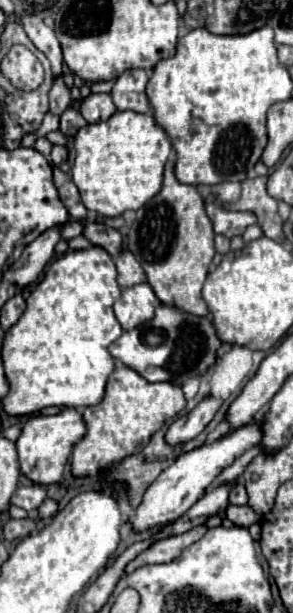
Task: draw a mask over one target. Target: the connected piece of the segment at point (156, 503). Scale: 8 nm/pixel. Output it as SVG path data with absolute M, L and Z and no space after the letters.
M252 423L252 425L244 425L236 431L232 431L230 435L226 435L210 445L202 445L190 453L180 455L166 471L162 471L162 475L144 493L142 503L136 507L134 515L128 519L128 523L132 525L132 531L142 533L146 529L152 529L158 523L160 525L174 523L174 519L182 517L206 493L206 489L216 479L216 475L220 475L222 469L230 467L234 463L234 459L238 459L246 449L254 447L260 441L260 437L262 437L262 433L260 433L258 423Z

